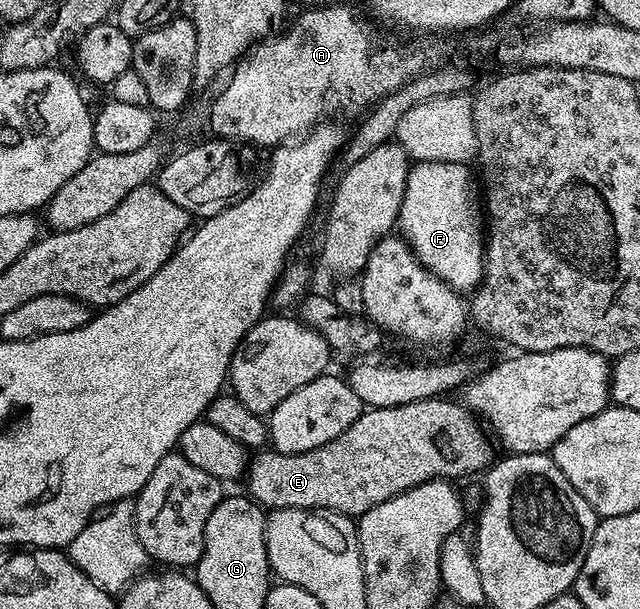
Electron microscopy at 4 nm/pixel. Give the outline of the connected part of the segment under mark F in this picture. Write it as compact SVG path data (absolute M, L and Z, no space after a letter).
M421 160L413 163L408 169L406 194L400 207L399 231L407 240L412 252L442 282L446 282L456 292L471 294L475 292L480 279L484 277L484 249L486 247L486 224L482 219L482 200L478 195L478 184L472 181L468 173L468 164L454 162L426 162Z

